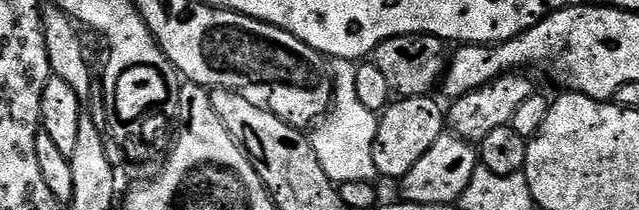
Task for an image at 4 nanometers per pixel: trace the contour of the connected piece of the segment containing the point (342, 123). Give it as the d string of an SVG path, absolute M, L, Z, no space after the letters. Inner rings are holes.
M352 61L332 62L333 103L329 112L311 133L313 150L319 159L319 167L323 167L327 179L331 179L338 186L364 181L373 183L379 177L375 167L375 135L379 117L378 114L367 111L367 107L363 107L359 99L355 88L356 70L357 65Z

